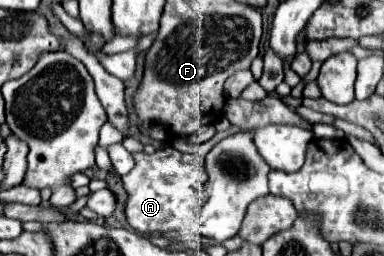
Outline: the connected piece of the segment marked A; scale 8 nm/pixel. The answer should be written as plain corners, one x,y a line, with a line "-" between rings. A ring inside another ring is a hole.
172,146
160,148
154,154
136,152
132,156
136,160
136,166
130,174
122,176
124,190
128,192
128,224
142,234
180,230
188,218
200,212
206,200
204,158
196,154
178,152

